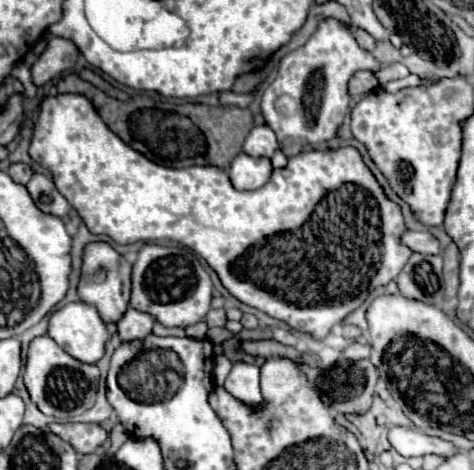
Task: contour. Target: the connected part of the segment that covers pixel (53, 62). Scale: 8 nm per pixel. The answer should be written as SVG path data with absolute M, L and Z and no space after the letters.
M46 33L46 49L42 51L40 59L32 67L32 79L36 85L44 85L46 81L70 71L78 61L78 47L64 37Z

